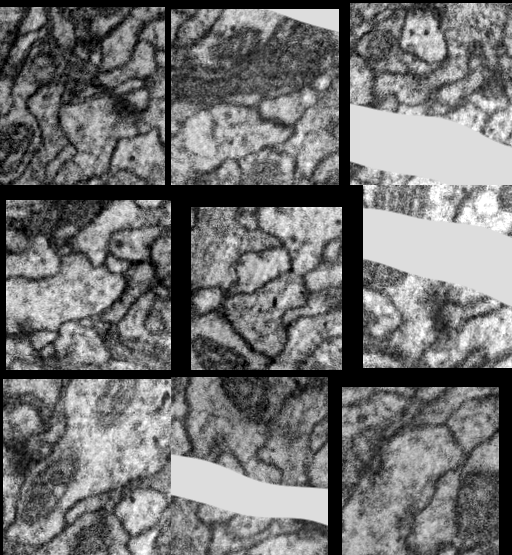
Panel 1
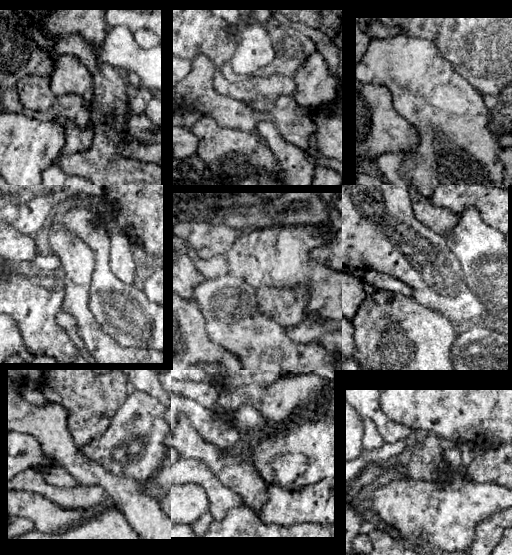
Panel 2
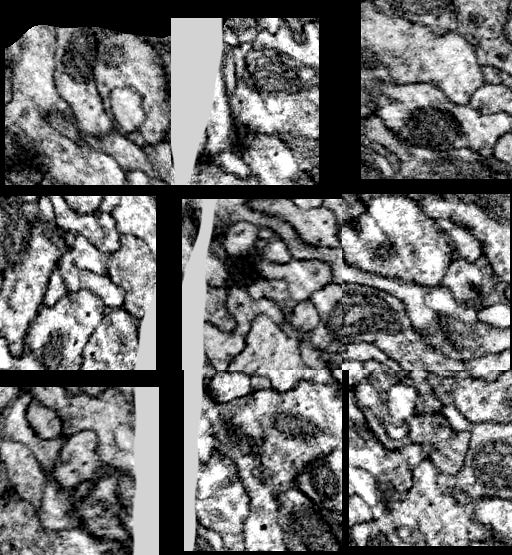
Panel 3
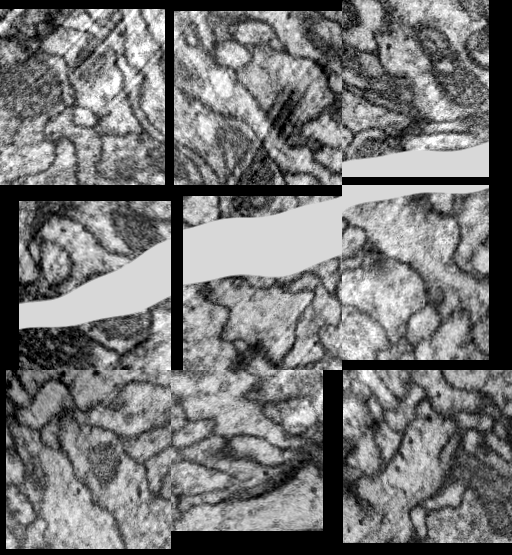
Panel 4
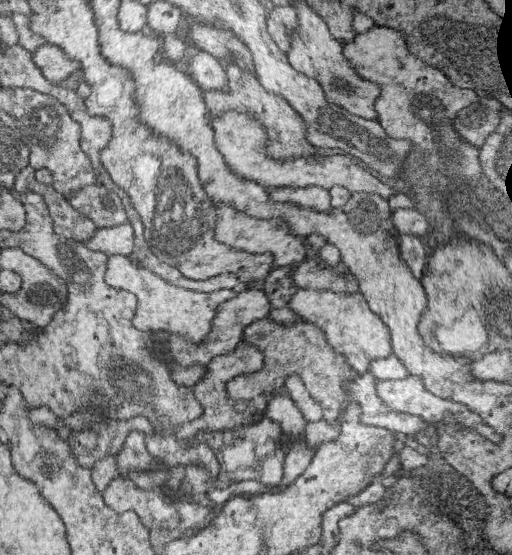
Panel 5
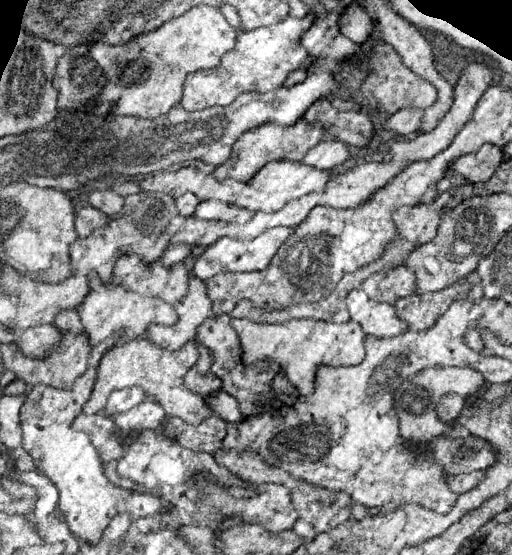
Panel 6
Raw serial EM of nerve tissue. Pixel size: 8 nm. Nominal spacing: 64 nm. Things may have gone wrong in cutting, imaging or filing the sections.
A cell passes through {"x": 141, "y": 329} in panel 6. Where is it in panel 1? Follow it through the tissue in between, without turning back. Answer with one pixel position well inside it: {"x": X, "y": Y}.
{"x": 134, "y": 245}

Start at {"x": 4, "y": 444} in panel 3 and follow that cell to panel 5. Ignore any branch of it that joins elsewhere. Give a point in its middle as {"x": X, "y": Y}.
{"x": 155, "y": 511}

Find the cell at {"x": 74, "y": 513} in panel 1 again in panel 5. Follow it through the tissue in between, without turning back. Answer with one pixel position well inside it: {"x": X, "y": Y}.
{"x": 217, "y": 42}

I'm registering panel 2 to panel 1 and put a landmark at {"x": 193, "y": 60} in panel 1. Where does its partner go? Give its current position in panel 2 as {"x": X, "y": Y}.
{"x": 292, "y": 180}

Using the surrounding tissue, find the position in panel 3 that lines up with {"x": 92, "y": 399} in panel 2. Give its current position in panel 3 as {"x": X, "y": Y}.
{"x": 112, "y": 353}

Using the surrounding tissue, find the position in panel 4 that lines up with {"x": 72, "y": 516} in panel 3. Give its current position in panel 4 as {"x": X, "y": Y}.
{"x": 158, "y": 472}

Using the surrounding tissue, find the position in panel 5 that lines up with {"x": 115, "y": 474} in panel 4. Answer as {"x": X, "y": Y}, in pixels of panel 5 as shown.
{"x": 61, "y": 478}

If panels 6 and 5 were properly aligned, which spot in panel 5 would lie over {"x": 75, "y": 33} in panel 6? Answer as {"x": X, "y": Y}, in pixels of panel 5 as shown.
{"x": 493, "y": 91}

